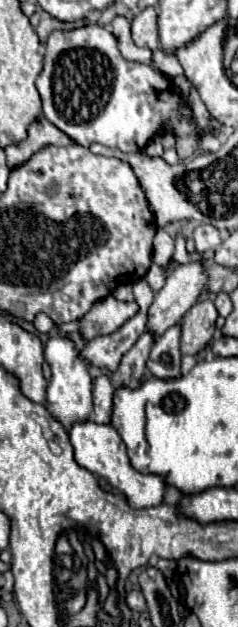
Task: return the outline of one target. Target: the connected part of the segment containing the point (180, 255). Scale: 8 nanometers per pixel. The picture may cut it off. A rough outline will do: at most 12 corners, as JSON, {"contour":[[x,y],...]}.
{"contour":[[178,234],[172,260],[178,264],[190,262],[184,248],[184,236]]}

